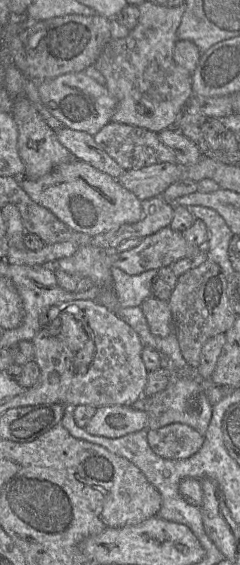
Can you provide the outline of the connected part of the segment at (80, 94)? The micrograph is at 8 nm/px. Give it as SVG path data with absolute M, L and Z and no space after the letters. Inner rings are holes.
M85 72L68 73L43 80L38 83L37 88L41 102L63 127L84 131L92 136L111 122L116 110L117 101L109 94L107 88Z

